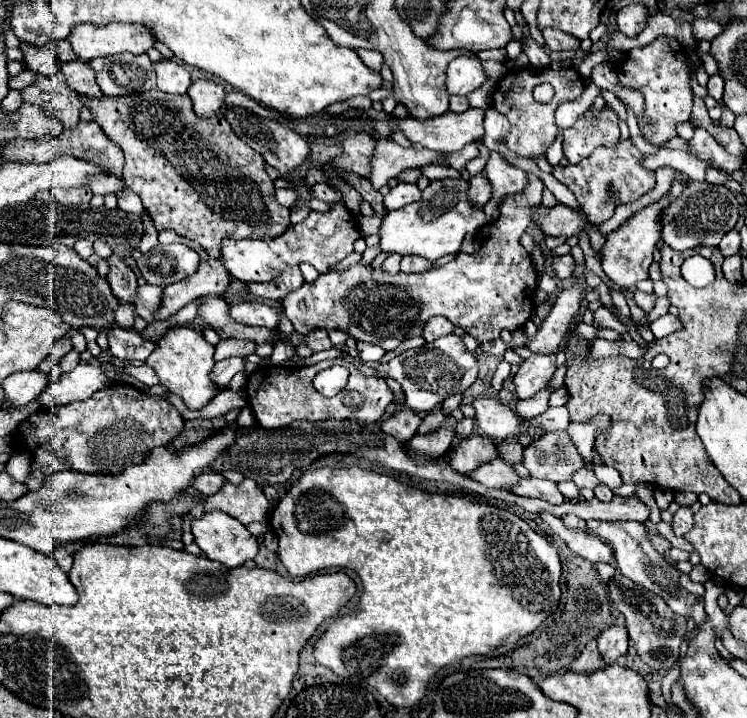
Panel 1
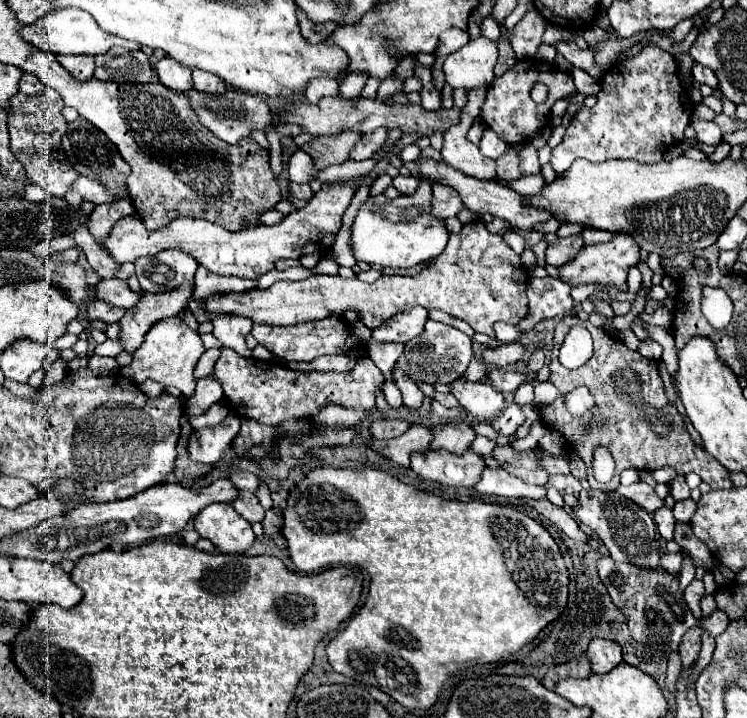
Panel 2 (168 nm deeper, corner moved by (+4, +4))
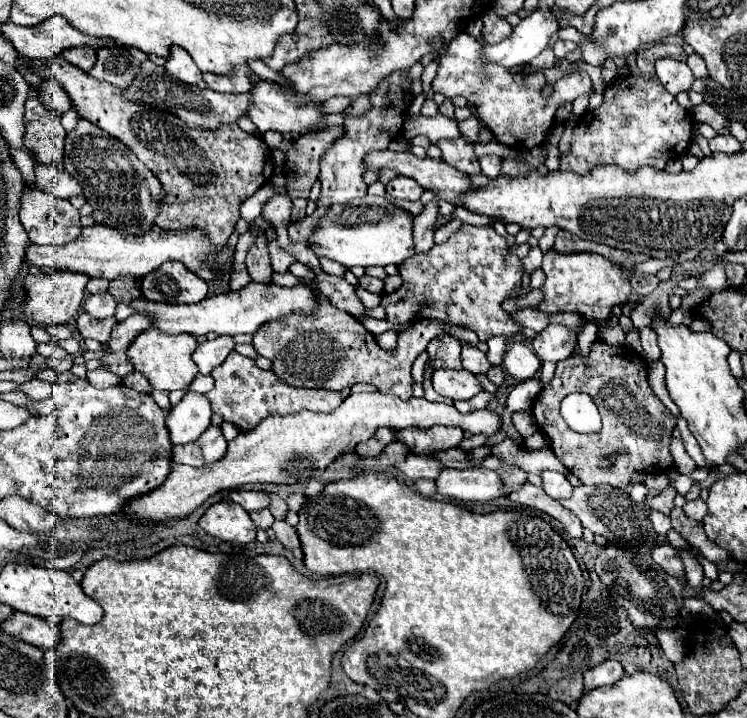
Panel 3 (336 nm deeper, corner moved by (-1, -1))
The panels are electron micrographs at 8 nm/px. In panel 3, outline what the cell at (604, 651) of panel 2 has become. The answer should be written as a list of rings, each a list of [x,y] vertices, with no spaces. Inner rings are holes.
[[[606,660],[596,668],[584,672],[584,692],[590,692],[600,686],[616,684],[624,676],[624,668],[616,660]]]

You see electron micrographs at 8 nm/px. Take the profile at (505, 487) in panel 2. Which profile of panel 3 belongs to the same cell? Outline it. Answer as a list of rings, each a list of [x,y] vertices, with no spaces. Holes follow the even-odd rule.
[[[482,466],[464,470],[444,468],[444,472],[436,476],[436,486],[438,494],[464,502],[488,502],[506,496],[502,492],[502,482],[498,474]]]

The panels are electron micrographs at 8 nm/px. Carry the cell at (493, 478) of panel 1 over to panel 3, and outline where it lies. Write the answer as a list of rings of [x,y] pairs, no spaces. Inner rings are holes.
[[[408,452],[406,460],[402,464],[396,466],[400,472],[404,472],[410,480],[418,480],[418,478],[430,478],[434,480],[438,476],[438,472],[442,470],[442,464],[430,456],[418,456]]]

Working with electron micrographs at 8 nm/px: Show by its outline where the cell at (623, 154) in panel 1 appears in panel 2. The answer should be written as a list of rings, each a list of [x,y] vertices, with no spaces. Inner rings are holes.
[[[649,43],[639,55],[613,65],[599,85],[603,90],[597,94],[597,103],[575,115],[563,143],[553,149],[551,167],[557,175],[563,175],[575,159],[587,159],[591,163],[603,163],[607,159],[659,163],[667,147],[683,141],[683,129],[691,121],[693,103],[677,75],[677,63],[671,53]]]

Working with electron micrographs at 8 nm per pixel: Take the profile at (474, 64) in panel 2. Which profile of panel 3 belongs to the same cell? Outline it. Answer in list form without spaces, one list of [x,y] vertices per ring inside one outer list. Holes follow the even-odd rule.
[[[538,8],[530,12],[506,40],[494,46],[484,46],[482,58],[496,62],[504,68],[528,64],[548,46],[548,40],[556,30],[556,16],[550,10]]]

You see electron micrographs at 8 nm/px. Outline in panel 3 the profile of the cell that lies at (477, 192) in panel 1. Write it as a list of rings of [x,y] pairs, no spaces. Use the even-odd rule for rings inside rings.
[[[436,200],[428,202],[424,206],[424,212],[416,216],[414,220],[414,248],[416,254],[420,252],[428,252],[434,244],[432,244],[432,224],[436,222],[438,216],[438,208],[436,208]]]

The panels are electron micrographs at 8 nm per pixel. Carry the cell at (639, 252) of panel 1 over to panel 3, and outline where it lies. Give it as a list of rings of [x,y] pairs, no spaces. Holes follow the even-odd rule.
[[[554,248],[544,254],[542,260],[544,284],[540,286],[542,300],[536,306],[546,314],[556,312],[578,312],[592,322],[606,320],[614,304],[624,302],[630,296],[630,282],[620,272],[616,264],[606,260],[600,254],[590,252],[576,252],[576,254],[560,254]]]

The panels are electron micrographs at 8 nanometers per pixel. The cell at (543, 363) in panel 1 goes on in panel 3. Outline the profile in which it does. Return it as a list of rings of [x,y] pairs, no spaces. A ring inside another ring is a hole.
[[[550,324],[532,340],[532,348],[540,360],[566,360],[576,350],[578,332],[562,324]]]

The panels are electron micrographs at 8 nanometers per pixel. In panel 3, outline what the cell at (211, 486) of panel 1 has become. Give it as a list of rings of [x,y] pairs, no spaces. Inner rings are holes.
[[[270,494],[270,512],[274,514],[276,520],[286,520],[286,512],[288,512],[288,504],[276,496],[276,494]]]

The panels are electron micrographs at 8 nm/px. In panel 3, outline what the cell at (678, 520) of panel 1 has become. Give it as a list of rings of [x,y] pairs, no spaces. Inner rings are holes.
[[[696,498],[692,502],[686,502],[684,504],[684,512],[688,518],[694,518],[694,520],[702,520],[706,516],[706,502],[702,498]]]

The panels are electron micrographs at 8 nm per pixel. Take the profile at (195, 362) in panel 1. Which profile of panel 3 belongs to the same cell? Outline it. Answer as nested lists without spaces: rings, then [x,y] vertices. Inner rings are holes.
[[[148,328],[148,330],[140,332],[140,336],[136,336],[136,340],[132,340],[132,344],[128,346],[128,360],[132,362],[134,370],[142,372],[152,382],[154,388],[168,390],[168,392],[188,390],[190,382],[198,374],[198,368],[190,358],[190,354],[194,352],[196,346],[198,346],[198,342],[192,334],[170,336],[156,328]]]

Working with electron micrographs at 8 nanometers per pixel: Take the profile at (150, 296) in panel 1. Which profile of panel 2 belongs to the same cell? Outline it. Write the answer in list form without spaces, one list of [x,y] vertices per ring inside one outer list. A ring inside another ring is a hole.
[[[107,279],[107,281],[99,281],[97,283],[97,291],[95,291],[97,299],[103,299],[111,305],[117,307],[135,307],[135,303],[139,303],[139,299],[143,297],[141,291],[133,291],[127,281],[123,279]]]

